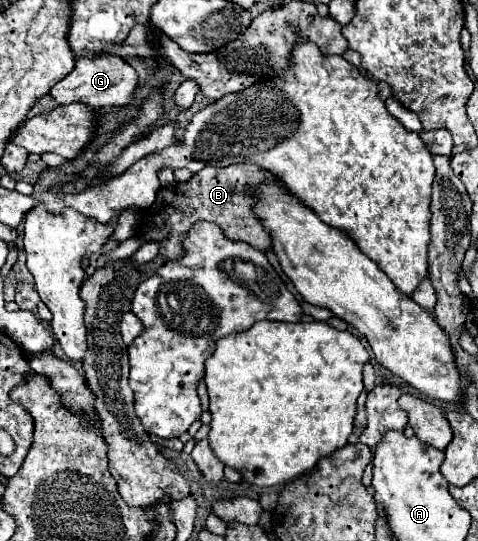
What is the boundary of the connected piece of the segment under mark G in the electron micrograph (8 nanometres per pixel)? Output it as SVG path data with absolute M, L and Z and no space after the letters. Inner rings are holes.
M101 55L101 59L77 59L75 69L57 85L53 85L49 93L61 105L85 103L89 107L99 109L111 105L129 105L135 87L137 87L137 71L123 57Z

